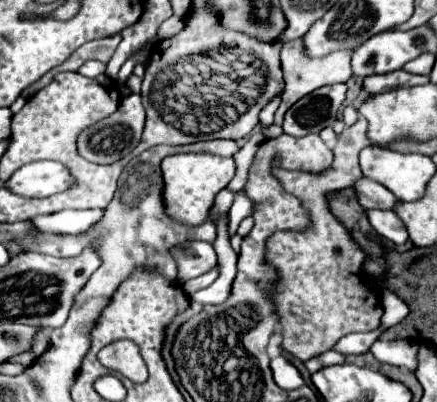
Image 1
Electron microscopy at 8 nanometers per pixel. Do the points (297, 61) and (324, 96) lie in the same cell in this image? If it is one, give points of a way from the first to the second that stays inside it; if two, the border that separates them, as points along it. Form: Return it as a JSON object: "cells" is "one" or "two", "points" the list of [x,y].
{"cells":"two","points":[[282,126],[285,113],[299,99],[306,97],[315,89],[319,89],[319,87],[346,83]]}

